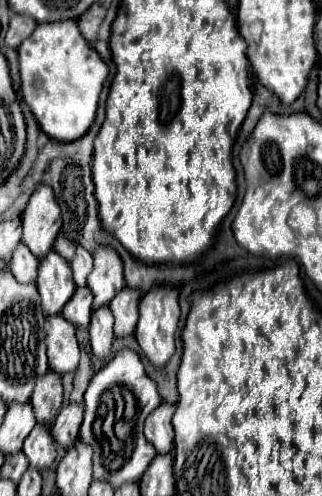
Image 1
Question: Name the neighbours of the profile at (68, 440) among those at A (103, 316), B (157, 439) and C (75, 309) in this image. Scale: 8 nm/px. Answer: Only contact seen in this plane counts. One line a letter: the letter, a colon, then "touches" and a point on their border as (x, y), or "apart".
A: apart
B: apart
C: apart

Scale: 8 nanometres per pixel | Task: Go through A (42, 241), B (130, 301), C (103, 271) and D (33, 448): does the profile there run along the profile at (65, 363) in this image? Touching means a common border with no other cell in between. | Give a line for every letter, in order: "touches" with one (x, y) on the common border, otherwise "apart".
A: apart
B: apart
C: apart
D: apart

